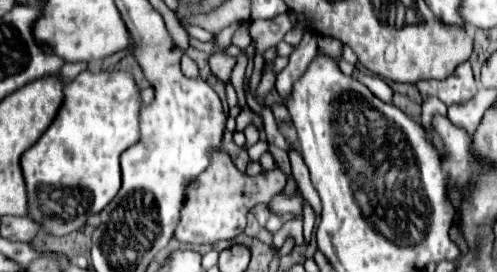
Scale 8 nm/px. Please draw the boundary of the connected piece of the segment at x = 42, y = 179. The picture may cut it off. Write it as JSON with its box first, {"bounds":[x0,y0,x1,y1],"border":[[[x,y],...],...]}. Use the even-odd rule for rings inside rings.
{"bounds":[20,70,140,236],"border":[[[84,70],[64,84],[64,102],[54,122],[20,158],[28,188],[30,216],[46,232],[62,236],[78,230],[92,214],[98,214],[116,196],[120,190],[120,154],[140,140],[140,108],[140,90],[134,76],[124,70]]]}

